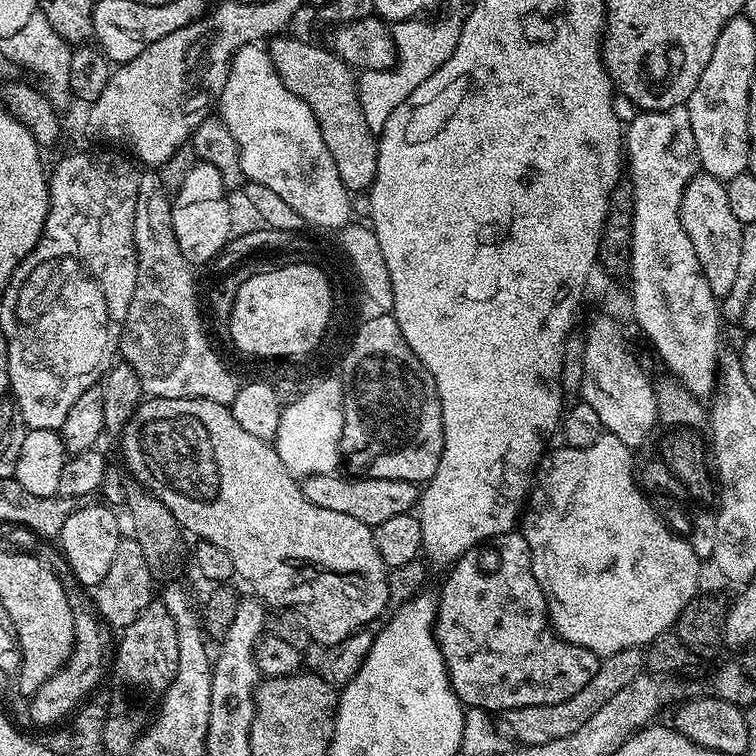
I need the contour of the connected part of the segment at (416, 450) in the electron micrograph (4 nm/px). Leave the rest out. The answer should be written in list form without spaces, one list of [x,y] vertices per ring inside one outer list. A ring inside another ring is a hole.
[[[390,315],[387,319],[378,320],[374,318],[358,335],[356,349],[348,357],[344,374],[347,398],[340,439],[343,467],[348,467],[347,475],[352,478],[427,482],[434,470],[438,470],[444,445],[442,406],[434,378],[402,338],[402,330],[395,316]]]

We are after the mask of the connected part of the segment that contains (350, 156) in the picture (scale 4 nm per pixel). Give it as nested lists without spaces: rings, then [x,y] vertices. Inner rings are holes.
[[[291,34],[277,35],[267,45],[268,56],[282,78],[289,92],[302,98],[316,119],[316,125],[322,130],[322,142],[338,166],[338,181],[352,192],[367,193],[376,181],[378,166],[378,136],[366,126],[366,114],[362,114],[358,80],[353,69],[327,47],[307,44],[304,40],[295,40]]]

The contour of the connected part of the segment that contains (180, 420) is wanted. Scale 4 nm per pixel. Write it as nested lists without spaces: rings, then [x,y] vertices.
[[[151,398],[141,399],[139,406],[134,410],[130,422],[126,422],[124,431],[118,437],[120,452],[124,455],[123,467],[128,467],[127,475],[135,483],[143,486],[146,491],[152,492],[167,508],[172,511],[174,518],[179,522],[181,529],[188,532],[196,540],[214,542],[214,546],[226,550],[230,558],[234,558],[234,570],[239,579],[244,579],[253,588],[255,595],[269,609],[291,610],[303,620],[309,637],[318,644],[337,644],[347,636],[353,636],[359,628],[369,627],[373,622],[379,621],[385,615],[384,607],[388,604],[390,593],[388,591],[389,568],[385,566],[382,554],[378,554],[376,533],[366,522],[358,522],[358,518],[350,518],[350,514],[341,514],[334,510],[325,510],[322,506],[314,506],[306,494],[302,494],[300,480],[286,470],[282,458],[278,458],[275,447],[262,438],[254,438],[254,434],[242,430],[234,418],[231,407],[227,404],[210,402],[202,398]]]

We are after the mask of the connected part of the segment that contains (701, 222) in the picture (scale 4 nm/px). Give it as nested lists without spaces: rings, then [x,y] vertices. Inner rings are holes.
[[[707,174],[693,176],[682,194],[680,217],[694,245],[694,254],[698,254],[698,266],[702,266],[706,282],[710,282],[710,290],[718,298],[730,294],[730,286],[734,286],[734,278],[738,275],[744,225],[734,218],[734,214],[730,214],[730,198],[725,181]]]

